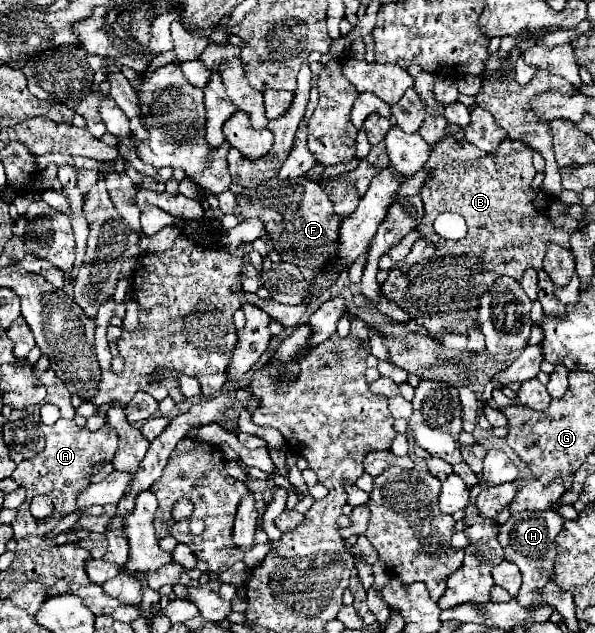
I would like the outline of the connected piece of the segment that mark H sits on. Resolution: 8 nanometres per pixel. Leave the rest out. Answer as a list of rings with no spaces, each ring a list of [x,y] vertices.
[[[541,510],[541,512],[517,512],[511,514],[505,524],[499,526],[499,544],[503,546],[505,560],[519,566],[523,584],[515,600],[523,608],[533,608],[537,604],[545,604],[541,598],[541,588],[549,584],[555,576],[555,560],[557,560],[557,542],[555,536],[561,530],[565,518],[555,510]]]

